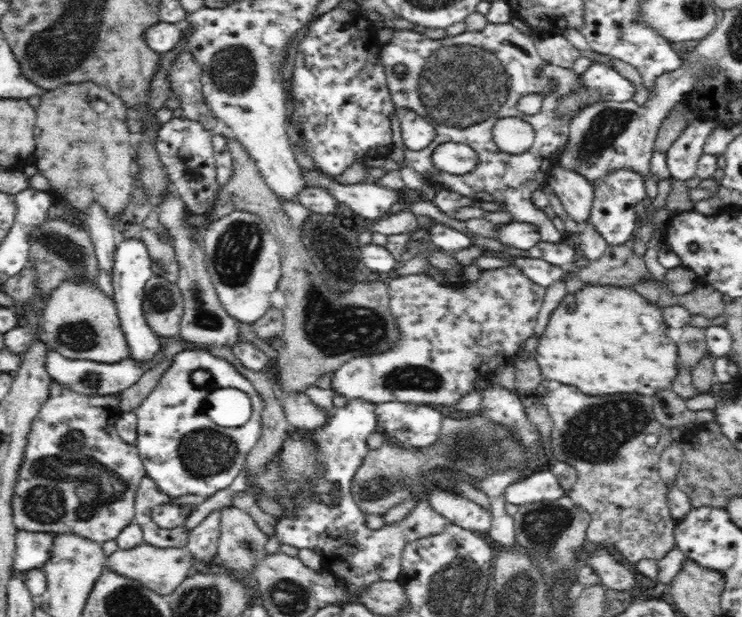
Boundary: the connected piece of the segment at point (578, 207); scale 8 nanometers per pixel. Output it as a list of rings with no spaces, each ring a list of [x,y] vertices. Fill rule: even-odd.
[[[553,163],[548,170],[547,184],[574,222],[581,225],[588,221],[594,202],[594,188],[587,177],[576,169]]]

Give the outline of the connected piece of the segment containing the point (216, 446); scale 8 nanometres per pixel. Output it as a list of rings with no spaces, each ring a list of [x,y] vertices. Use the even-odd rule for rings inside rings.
[[[186,349],[176,354],[172,359],[170,368],[162,374],[156,388],[142,401],[142,404],[133,412],[137,416],[137,441],[136,450],[146,466],[149,479],[156,482],[164,495],[172,499],[172,502],[184,501],[194,494],[198,498],[207,499],[218,490],[230,486],[236,476],[245,468],[246,457],[251,448],[261,437],[261,412],[264,401],[260,393],[248,378],[240,374],[240,371],[230,363],[204,349]],[[219,388],[237,388],[245,392],[251,400],[252,410],[250,422],[242,426],[226,428],[218,426],[208,416],[208,394]]]

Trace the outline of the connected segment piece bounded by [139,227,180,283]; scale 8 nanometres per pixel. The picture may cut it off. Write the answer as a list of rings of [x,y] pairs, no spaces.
[[[141,228],[141,236],[144,241],[148,254],[152,259],[151,269],[157,276],[167,277],[168,280],[176,283],[177,270],[180,268],[176,260],[176,251],[172,244],[160,239],[152,229]]]

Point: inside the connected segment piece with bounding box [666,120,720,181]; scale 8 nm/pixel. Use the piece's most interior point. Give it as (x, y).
(682, 157)

